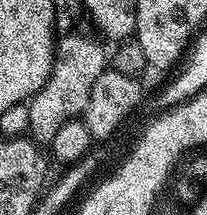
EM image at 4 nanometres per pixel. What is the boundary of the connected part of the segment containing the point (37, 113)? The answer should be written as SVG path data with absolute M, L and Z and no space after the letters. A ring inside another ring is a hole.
M70 32L67 36L57 37L54 64L50 67L48 78L28 101L28 135L35 144L49 146L59 133L60 126L69 120L79 119L85 113L88 98L92 98L92 86L96 86L96 78L100 78L100 74L108 68L107 45L97 35L94 36L86 32Z

